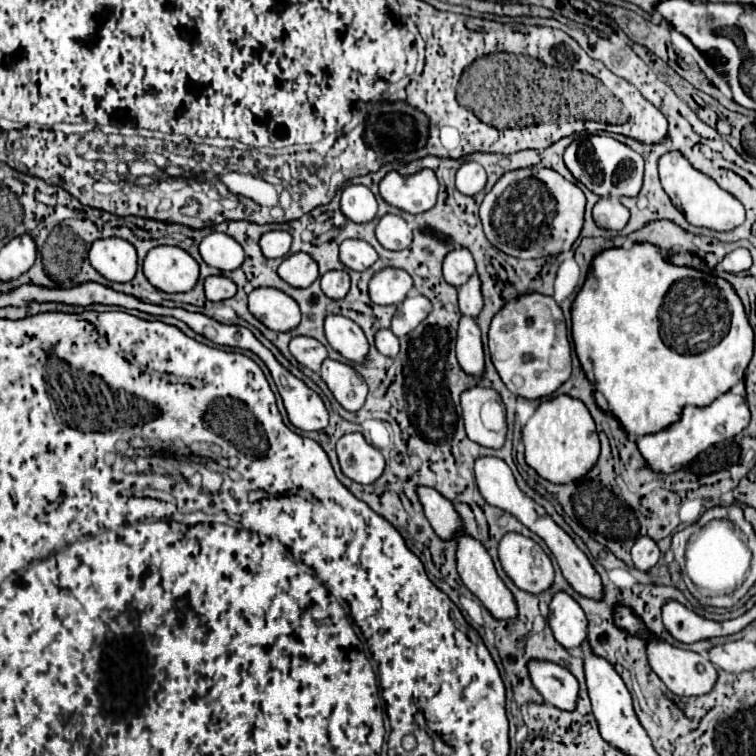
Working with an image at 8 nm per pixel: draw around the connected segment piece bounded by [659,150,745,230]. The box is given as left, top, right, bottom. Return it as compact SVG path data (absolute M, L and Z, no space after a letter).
M679 150L667 152L659 158L659 178L673 206L679 208L693 226L705 226L711 230L731 230L743 224L745 220L743 204L733 194L723 190L713 178L693 168L693 164Z

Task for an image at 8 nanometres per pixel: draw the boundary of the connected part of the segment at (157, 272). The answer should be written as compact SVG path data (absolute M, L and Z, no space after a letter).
M157 246L143 262L145 278L163 292L187 292L197 284L199 264L183 248Z

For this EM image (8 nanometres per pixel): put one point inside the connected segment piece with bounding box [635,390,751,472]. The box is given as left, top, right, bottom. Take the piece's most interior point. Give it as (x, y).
(665, 451)

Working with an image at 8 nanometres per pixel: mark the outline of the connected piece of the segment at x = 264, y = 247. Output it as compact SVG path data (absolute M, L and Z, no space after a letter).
M285 230L265 232L259 240L259 246L265 258L283 258L291 246L291 234Z

